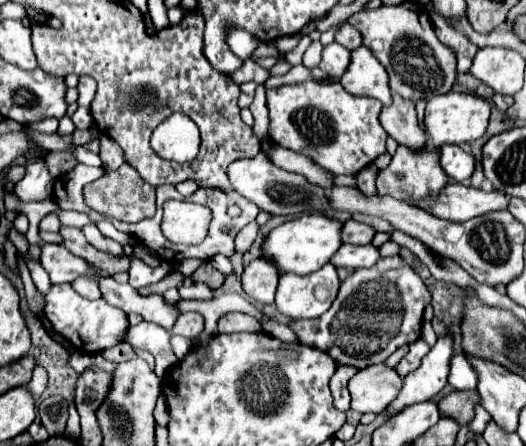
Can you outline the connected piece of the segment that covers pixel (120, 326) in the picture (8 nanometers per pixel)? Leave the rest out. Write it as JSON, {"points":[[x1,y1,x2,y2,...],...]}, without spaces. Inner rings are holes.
{"points":[[69,283,51,285,49,293,45,295,43,313,49,319,49,323,53,325,53,329,61,333,67,341,71,341,71,345,77,351,83,351,83,353,101,353,127,339,129,319,125,313,121,313,121,309,105,303,103,299,89,301,81,297,79,293,75,293]]}

